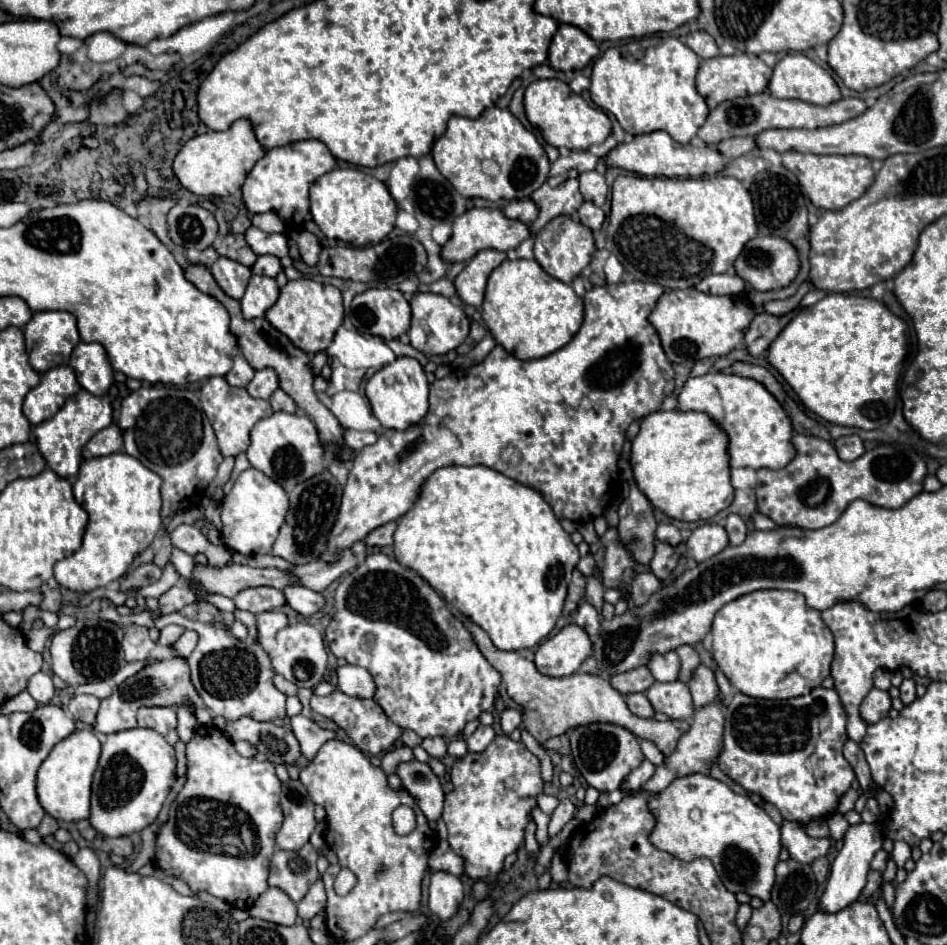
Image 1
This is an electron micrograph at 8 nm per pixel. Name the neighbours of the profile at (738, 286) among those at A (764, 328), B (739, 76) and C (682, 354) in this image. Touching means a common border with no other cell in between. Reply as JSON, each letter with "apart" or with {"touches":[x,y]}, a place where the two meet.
{"A":"apart","B":"apart","C":{"touches":[716,294]}}

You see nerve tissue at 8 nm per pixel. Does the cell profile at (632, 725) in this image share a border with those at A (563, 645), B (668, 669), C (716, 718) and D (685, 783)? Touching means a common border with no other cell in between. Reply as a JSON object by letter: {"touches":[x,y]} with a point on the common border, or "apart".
{"A":{"touches":[547,675]},"B":"apart","C":{"touches":[679,739]},"D":"apart"}

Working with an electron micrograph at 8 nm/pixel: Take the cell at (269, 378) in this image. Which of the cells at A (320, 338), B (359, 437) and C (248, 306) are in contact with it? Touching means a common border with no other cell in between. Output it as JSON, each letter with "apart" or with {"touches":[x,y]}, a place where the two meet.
{"A":"apart","B":"apart","C":"apart"}

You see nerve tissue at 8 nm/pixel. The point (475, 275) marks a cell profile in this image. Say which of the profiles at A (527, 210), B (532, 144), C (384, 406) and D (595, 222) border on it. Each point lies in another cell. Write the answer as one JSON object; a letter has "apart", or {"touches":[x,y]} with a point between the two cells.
{"A":"apart","B":"apart","C":"apart","D":"apart"}

